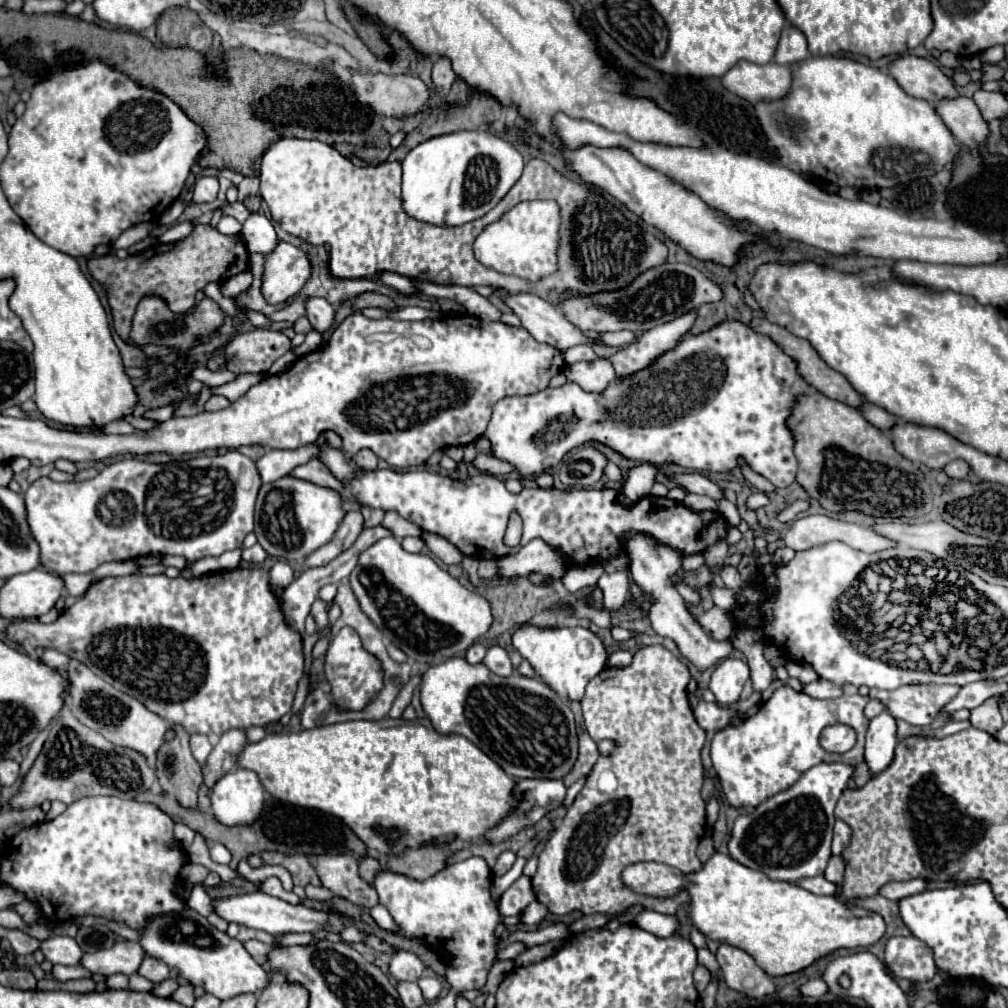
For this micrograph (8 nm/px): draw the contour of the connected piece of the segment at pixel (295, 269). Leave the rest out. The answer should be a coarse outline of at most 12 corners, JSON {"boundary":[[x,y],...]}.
{"boundary":[[293,244],[265,256],[261,288],[269,304],[295,296],[313,264]]}

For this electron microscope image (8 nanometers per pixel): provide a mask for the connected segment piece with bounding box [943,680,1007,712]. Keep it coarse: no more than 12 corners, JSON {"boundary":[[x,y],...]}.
{"boundary":[[979,680],[965,684],[943,710],[973,710],[1003,694],[1007,682]]}

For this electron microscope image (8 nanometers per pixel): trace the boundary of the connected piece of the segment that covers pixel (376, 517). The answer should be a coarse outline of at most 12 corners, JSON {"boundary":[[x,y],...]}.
{"boundary":[[361,508],[365,516],[365,530],[379,526],[385,512],[375,508]]}

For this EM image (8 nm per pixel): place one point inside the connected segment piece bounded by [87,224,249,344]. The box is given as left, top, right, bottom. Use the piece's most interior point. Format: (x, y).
(174, 272)

